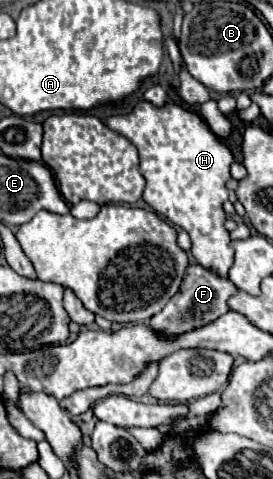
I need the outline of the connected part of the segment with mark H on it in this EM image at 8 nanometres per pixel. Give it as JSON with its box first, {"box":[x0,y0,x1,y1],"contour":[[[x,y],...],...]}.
{"box":[106,101,234,279],"contour":[[[140,101],[132,113],[114,115],[106,125],[138,147],[140,173],[146,179],[144,201],[172,225],[186,229],[196,261],[226,279],[234,261],[230,235],[224,229],[226,213],[222,209],[222,203],[228,199],[226,181],[230,179],[230,163],[234,161],[230,149],[198,115],[174,103],[154,107],[148,101]]]}

